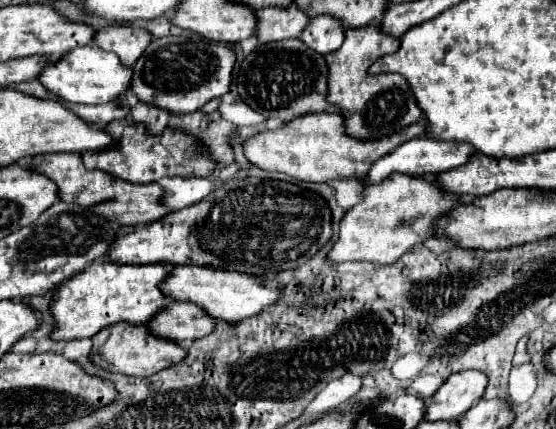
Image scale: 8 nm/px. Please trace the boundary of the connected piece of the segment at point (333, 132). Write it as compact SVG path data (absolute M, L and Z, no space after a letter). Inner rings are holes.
M323 112L323 114L305 114L277 130L265 130L245 140L243 150L245 158L267 172L283 172L301 182L329 182L329 180L347 180L353 176L365 176L369 166L397 148L399 144L425 134L425 120L407 126L403 132L393 134L389 138L381 138L375 142L353 140L345 134L343 116L339 112Z

